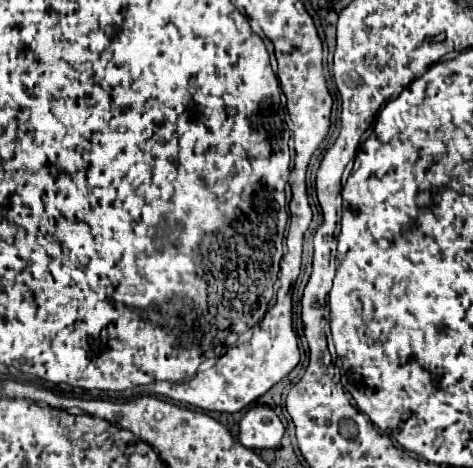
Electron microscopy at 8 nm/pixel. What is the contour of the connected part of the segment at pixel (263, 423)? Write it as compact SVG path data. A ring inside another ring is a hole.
M268 406L250 408L238 426L240 426L238 440L242 446L250 450L278 448L280 438L284 434L284 426L280 418Z

